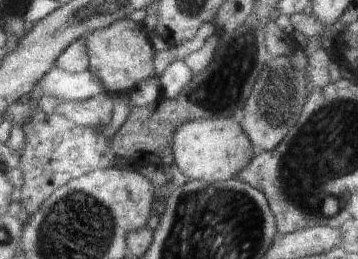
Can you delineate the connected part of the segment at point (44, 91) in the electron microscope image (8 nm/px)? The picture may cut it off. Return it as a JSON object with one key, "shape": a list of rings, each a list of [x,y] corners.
{"shape":[[[54,69],[37,81],[31,98],[36,102],[43,95],[51,95],[59,101],[87,101],[103,92],[107,92],[105,87],[89,69],[81,73]]]}

